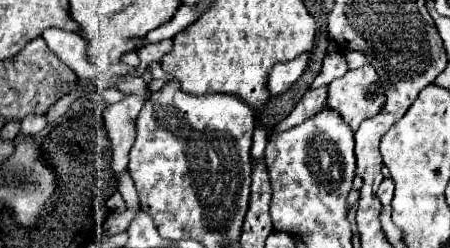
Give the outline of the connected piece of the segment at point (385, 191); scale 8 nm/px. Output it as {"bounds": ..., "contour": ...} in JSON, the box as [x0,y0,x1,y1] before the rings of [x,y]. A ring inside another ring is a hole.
{"bounds":[377,178,395,204],"contour":[[[385,178],[385,180],[379,184],[377,194],[379,194],[381,204],[389,204],[389,202],[391,202],[391,198],[393,198],[393,188],[395,188],[395,184],[391,182],[391,178]]]}

